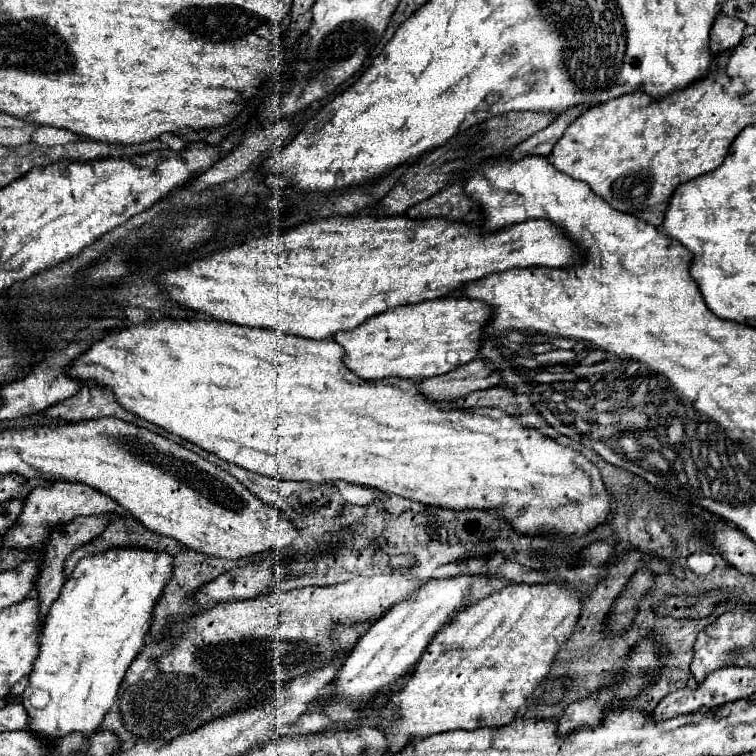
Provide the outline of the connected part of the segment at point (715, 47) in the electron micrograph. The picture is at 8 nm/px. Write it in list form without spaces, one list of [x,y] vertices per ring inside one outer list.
[[[724,13],[718,15],[710,31],[710,49],[714,53],[722,53],[736,47],[744,39],[744,29],[746,29],[744,21],[726,17]]]

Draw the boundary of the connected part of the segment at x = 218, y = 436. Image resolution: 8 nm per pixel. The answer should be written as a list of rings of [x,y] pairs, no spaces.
[[[146,319],[136,325],[122,325],[110,329],[102,339],[94,341],[80,357],[76,357],[66,369],[70,377],[76,381],[86,381],[88,385],[98,385],[114,393],[116,401],[130,413],[202,447],[204,451],[210,451],[218,455],[220,459],[240,465],[242,469],[276,477],[276,479],[288,479],[288,481],[310,481],[310,483],[328,483],[328,481],[348,481],[364,487],[380,489],[382,493],[394,493],[410,501],[418,501],[424,505],[434,507],[448,507],[448,509],[502,509],[502,517],[510,521],[510,525],[520,533],[530,535],[574,535],[574,533],[586,533],[598,523],[606,521],[606,515],[610,511],[610,497],[606,495],[602,477],[598,469],[578,451],[570,447],[558,445],[554,439],[544,437],[542,433],[524,427],[516,423],[510,415],[506,415],[500,409],[454,409],[450,405],[436,405],[422,397],[422,393],[416,387],[414,379],[398,379],[398,377],[386,377],[384,381],[360,381],[350,369],[342,363],[344,349],[336,345],[332,339],[306,339],[296,335],[278,333],[266,327],[242,327],[236,323],[224,323],[224,321],[206,321],[206,319]]]

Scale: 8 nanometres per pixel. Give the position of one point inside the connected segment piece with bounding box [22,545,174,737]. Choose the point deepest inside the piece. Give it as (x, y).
(95, 629)

